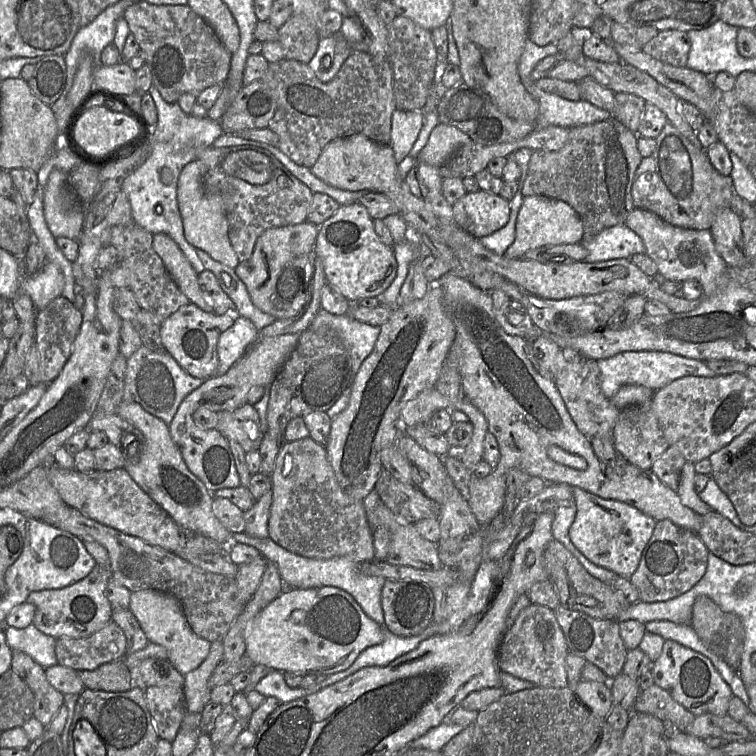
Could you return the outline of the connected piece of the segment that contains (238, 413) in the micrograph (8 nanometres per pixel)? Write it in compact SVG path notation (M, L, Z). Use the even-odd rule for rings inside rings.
M248 403L230 411L218 412L217 429L228 440L240 444L246 453L259 449L266 432L254 405Z

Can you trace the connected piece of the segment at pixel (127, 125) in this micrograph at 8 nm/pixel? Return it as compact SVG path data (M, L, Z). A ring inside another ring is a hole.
M94 106L78 120L74 136L87 152L107 156L120 146L137 139L143 132L144 125L138 117Z

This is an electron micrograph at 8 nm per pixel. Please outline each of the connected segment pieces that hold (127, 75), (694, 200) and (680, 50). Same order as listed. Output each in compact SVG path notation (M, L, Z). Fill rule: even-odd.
M120 61L111 66L97 66L94 71L94 85L113 92L130 95L136 92L135 70L128 63Z
M670 123L663 127L655 140L654 151L642 158L635 172L631 188L634 206L654 212L674 226L710 229L717 211L729 207L734 195L731 176L719 173L711 164L706 149L695 145Z
M663 30L647 42L642 51L654 59L675 67L686 67L690 51L690 39L686 32Z

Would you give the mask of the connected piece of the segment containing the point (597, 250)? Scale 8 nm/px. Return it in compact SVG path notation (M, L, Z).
M624 223L606 228L590 241L581 244L588 251L583 262L630 258L636 253L645 253L641 238Z

